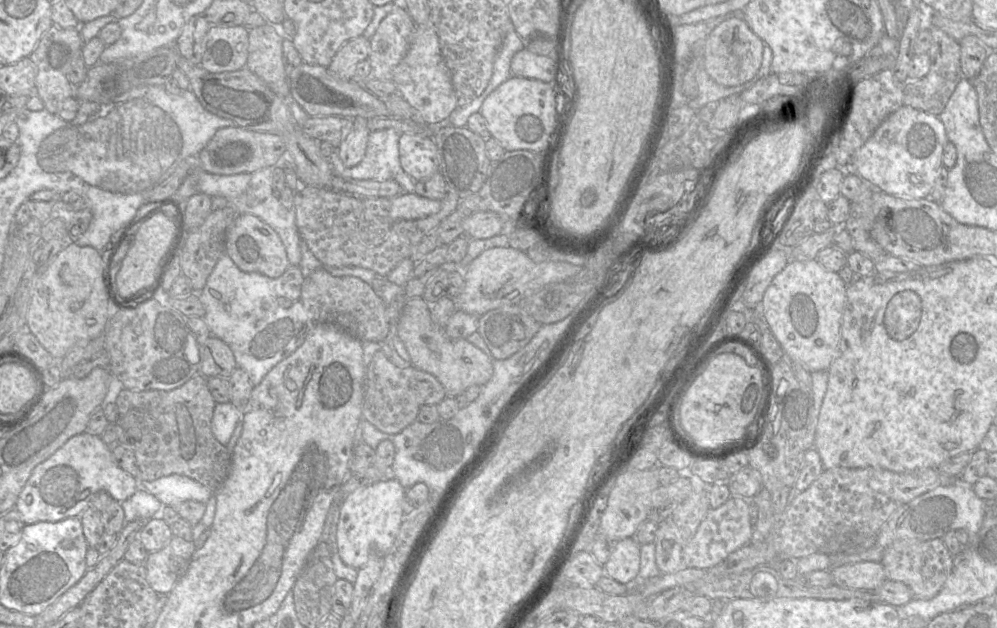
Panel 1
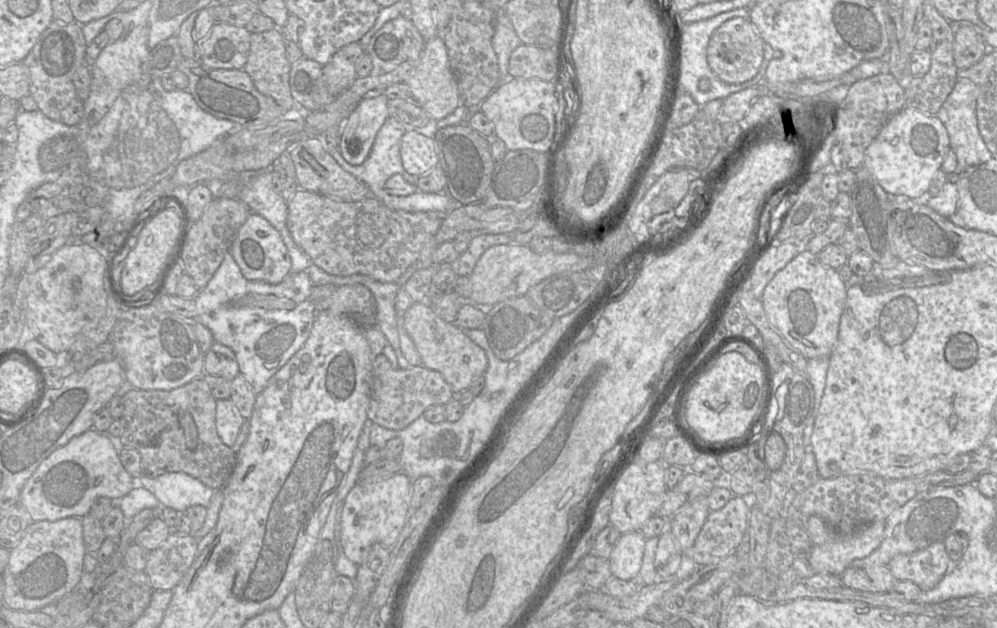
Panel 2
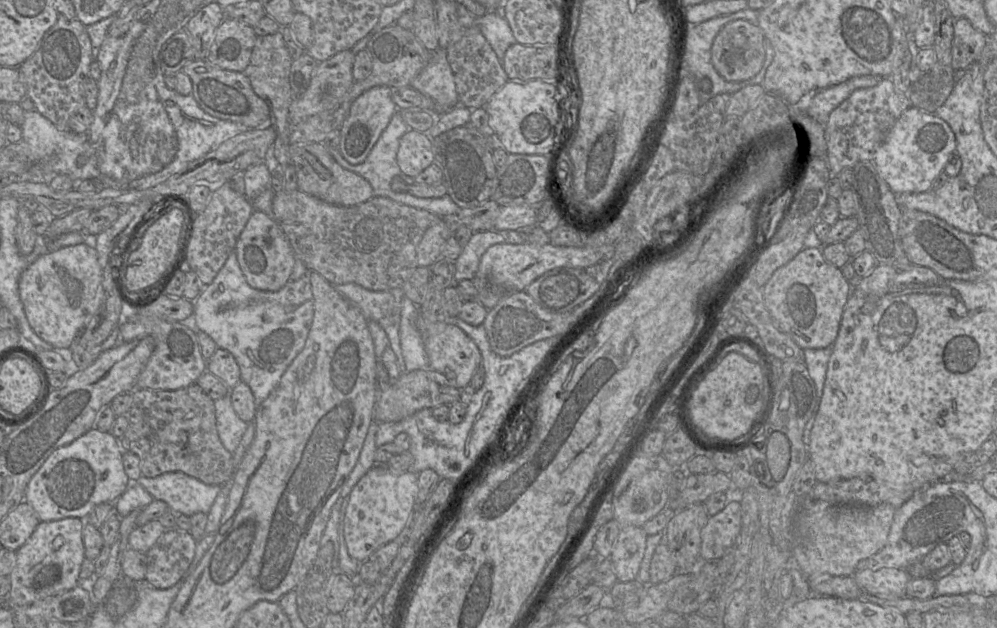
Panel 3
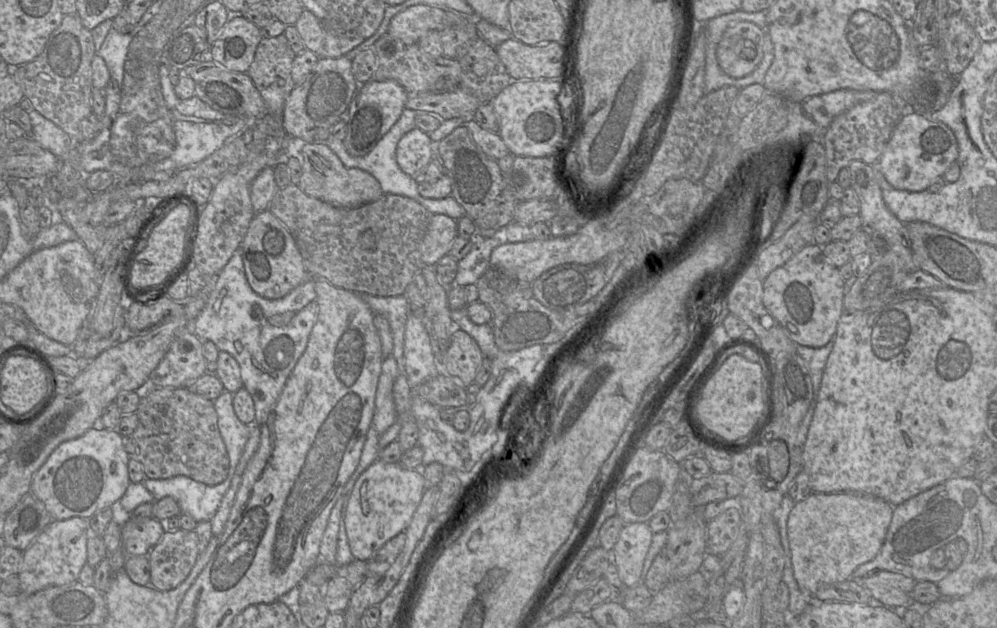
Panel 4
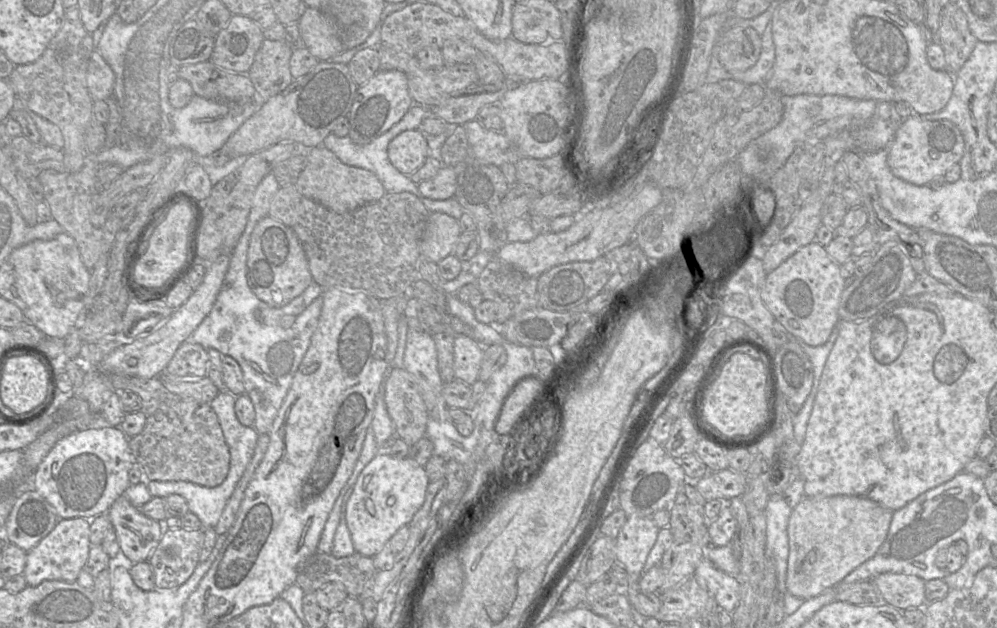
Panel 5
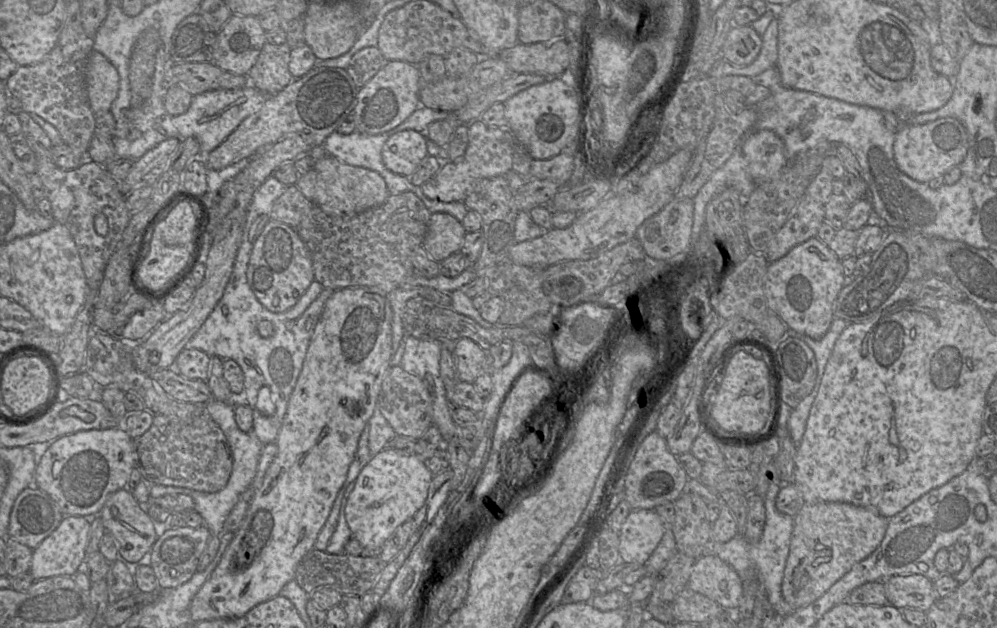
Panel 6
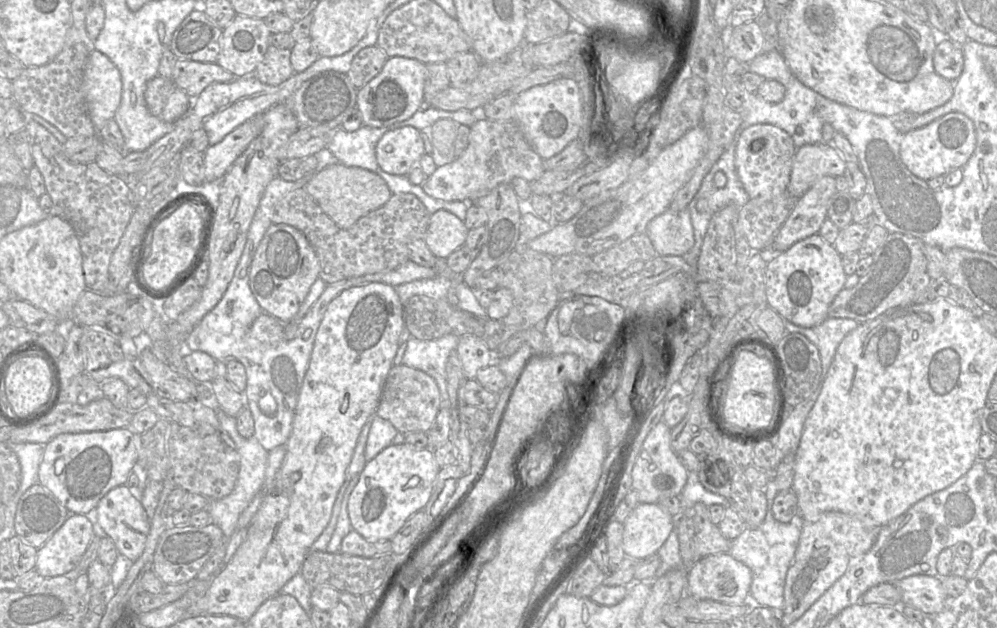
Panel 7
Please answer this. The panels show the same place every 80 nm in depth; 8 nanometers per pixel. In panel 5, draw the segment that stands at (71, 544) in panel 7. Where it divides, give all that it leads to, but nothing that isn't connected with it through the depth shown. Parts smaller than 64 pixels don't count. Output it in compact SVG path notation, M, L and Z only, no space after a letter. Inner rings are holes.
M81 517L59 519L54 529L27 552L26 565L22 573L27 585L34 587L49 580L76 581L88 560L89 550L90 521Z

